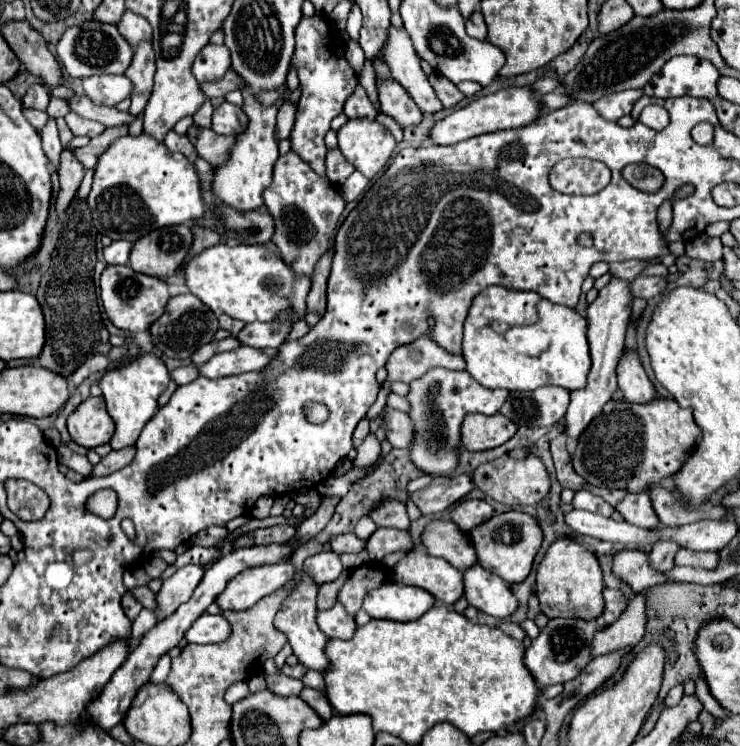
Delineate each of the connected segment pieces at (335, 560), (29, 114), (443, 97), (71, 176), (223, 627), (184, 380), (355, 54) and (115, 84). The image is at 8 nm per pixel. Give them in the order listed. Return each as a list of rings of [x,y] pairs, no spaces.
[[[326,551],[326,553],[316,553],[312,557],[308,557],[304,561],[304,571],[308,571],[318,585],[328,583],[338,579],[338,575],[342,573],[342,561],[340,555],[334,551]]]
[[[24,111],[24,115],[26,115],[26,119],[34,125],[34,129],[38,129],[38,131],[42,131],[42,127],[44,127],[46,121],[48,121],[46,111],[44,111],[44,113],[42,113],[42,111]]]
[[[434,71],[428,79],[444,107],[454,107],[464,99],[464,95],[458,91],[458,87],[454,83],[450,83],[448,79],[444,79],[444,75],[436,75],[436,71]]]
[[[63,149],[60,155],[60,189],[56,193],[56,211],[58,215],[64,213],[64,209],[70,205],[70,201],[76,197],[76,191],[80,187],[80,181],[86,173],[86,167],[76,159],[68,149]]]
[[[202,613],[192,627],[186,631],[184,639],[188,643],[220,643],[224,639],[228,639],[230,635],[230,627],[226,623],[226,619],[222,615],[210,615],[210,613]]]
[[[190,364],[175,369],[171,372],[170,377],[178,386],[180,386],[192,382],[194,379],[198,378],[199,375],[196,366]]]
[[[348,41],[346,43],[346,59],[348,59],[348,63],[350,63],[350,67],[358,73],[360,69],[362,69],[362,65],[364,65],[364,51],[362,51],[362,47],[360,47],[360,43],[358,41]]]
[[[94,75],[84,79],[84,91],[94,105],[114,107],[132,93],[132,81],[126,75]]]

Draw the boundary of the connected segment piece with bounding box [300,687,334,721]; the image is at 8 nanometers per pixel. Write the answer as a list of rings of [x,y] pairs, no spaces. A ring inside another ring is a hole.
[[[304,687],[304,689],[300,691],[300,699],[304,699],[304,701],[306,701],[306,703],[308,703],[324,721],[330,719],[330,717],[334,715],[334,711],[332,711],[332,707],[330,707],[326,695],[324,695],[322,691],[318,691],[318,689]]]

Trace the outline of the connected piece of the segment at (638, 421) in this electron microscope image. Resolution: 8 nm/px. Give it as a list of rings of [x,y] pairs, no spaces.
[[[656,399],[646,405],[622,401],[608,401],[602,409],[604,415],[598,415],[590,421],[584,433],[578,437],[576,451],[572,453],[572,467],[574,471],[584,477],[594,487],[612,487],[622,489],[626,493],[648,493],[648,487],[660,483],[666,477],[676,475],[694,445],[700,439],[700,429],[694,423],[692,411],[682,409],[678,403],[670,399]]]

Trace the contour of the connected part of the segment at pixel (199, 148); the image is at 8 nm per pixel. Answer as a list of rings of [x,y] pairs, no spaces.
[[[192,125],[186,135],[194,145],[196,153],[210,165],[224,163],[224,155],[228,155],[228,145],[232,145],[232,137],[216,135],[212,129],[204,129],[198,125]]]

